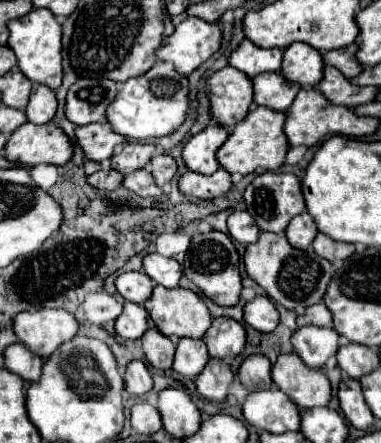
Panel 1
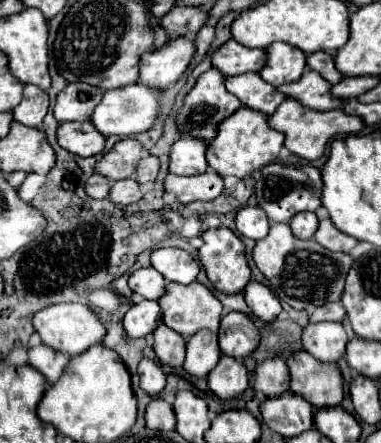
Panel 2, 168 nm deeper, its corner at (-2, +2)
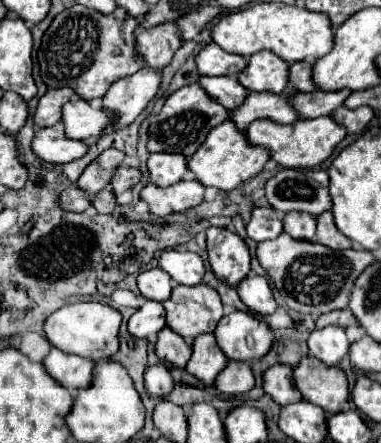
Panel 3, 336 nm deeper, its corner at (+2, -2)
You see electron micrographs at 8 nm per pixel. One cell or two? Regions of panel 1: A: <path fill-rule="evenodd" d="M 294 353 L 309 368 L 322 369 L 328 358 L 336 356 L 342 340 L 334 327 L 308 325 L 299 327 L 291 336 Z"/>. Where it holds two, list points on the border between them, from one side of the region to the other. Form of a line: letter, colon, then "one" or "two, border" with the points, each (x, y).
A: one

